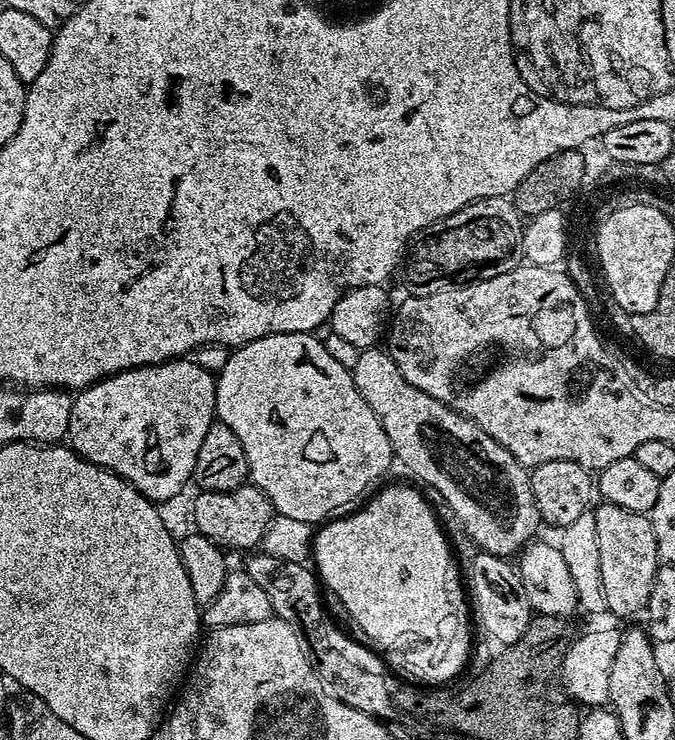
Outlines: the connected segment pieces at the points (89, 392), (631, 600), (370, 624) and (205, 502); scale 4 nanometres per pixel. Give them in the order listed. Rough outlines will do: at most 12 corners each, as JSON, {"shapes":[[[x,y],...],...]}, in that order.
{"shapes":[[[192,358],[72,396],[67,447],[151,502],[192,480],[216,378]],[[597,503],[604,608],[643,609],[656,576],[651,519]],[[421,489],[315,533],[377,653],[440,686],[468,660],[462,576]],[[251,482],[197,491],[191,527],[224,550],[263,541],[272,504]]]}

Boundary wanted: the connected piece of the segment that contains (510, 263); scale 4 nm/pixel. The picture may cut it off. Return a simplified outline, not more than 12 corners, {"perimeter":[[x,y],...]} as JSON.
{"perimeter":[[487,196],[418,230],[407,295],[521,263],[522,217]]}

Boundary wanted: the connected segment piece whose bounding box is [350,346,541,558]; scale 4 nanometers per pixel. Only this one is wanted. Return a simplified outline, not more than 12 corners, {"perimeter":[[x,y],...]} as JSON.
{"perimeter":[[383,347],[350,371],[393,457],[479,551],[537,535],[525,465],[410,386]]}

